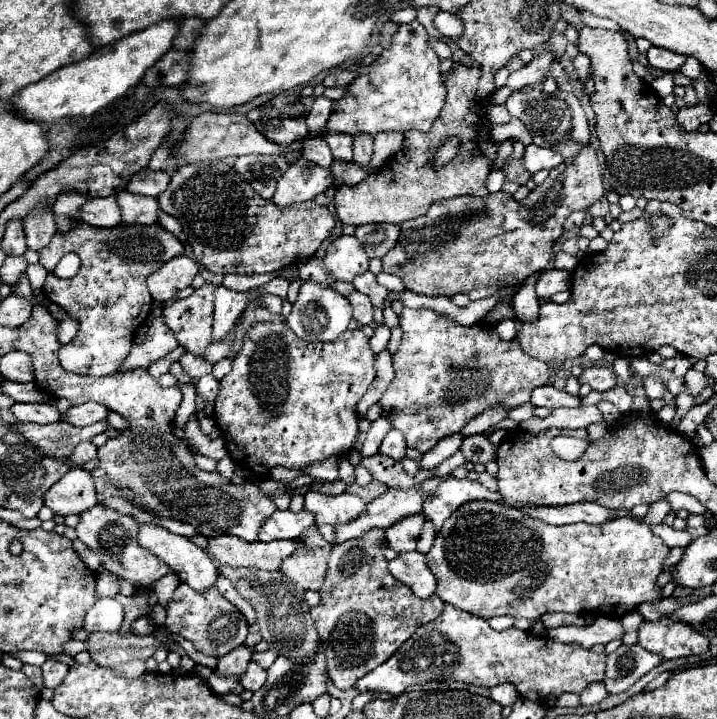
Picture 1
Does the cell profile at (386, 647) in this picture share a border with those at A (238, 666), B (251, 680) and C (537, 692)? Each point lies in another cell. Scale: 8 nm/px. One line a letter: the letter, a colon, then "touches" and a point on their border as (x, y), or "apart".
A: apart
B: apart
C: touches (401, 645)

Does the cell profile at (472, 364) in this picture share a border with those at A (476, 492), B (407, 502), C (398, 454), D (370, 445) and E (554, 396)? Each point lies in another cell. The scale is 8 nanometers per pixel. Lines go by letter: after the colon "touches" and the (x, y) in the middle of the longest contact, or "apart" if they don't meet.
A: apart
B: apart
C: touches (403, 434)
D: touches (389, 419)
E: touches (536, 388)

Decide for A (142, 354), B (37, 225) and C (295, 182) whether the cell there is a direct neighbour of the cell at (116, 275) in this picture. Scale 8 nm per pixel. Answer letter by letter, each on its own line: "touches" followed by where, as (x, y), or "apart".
A: touches (124, 358)
B: touches (49, 243)
C: apart

